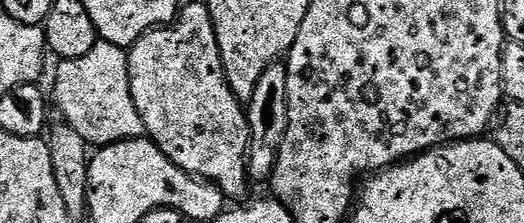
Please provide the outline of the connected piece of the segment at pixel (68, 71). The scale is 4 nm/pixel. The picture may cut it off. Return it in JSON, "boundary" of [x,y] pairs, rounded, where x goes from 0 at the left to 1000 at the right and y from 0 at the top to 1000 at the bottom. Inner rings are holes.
{"boundary":[[[189,175],[177,224],[162,242],[162,260],[113,269],[109,296],[113,309],[105,323],[105,466],[120,516],[115,525],[147,605],[162,619],[168,650],[221,646],[244,619],[265,619],[275,605],[269,511],[261,511],[261,475],[254,457],[242,233],[237,220]]]}

